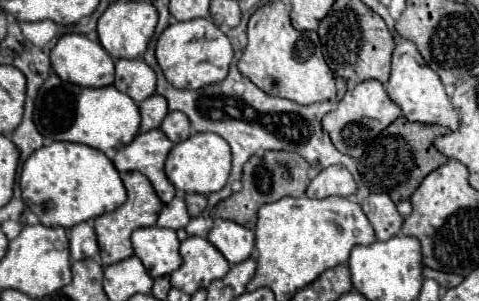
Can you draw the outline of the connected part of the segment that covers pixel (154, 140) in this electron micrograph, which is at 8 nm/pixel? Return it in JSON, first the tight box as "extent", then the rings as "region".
{"extent":[113,129,175,203],"region":[[[151,129],[147,133],[139,133],[129,145],[117,149],[113,165],[119,171],[143,173],[155,187],[159,199],[169,203],[175,197],[175,187],[167,179],[163,165],[171,147],[173,143],[161,129]]]}

